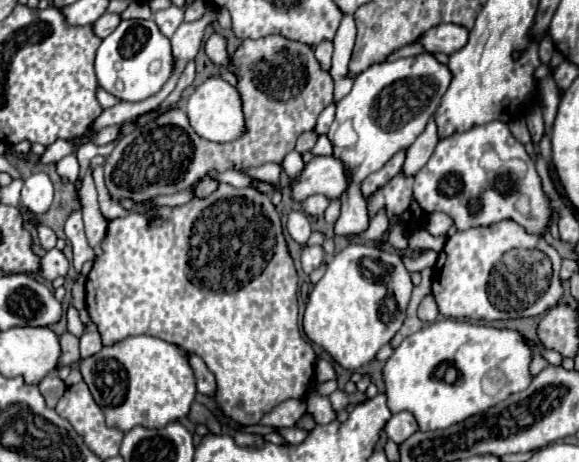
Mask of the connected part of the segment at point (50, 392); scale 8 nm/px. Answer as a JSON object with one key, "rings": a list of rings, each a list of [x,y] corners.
{"rings":[[[48,375],[48,377],[44,377],[38,387],[40,387],[40,393],[44,395],[48,407],[54,407],[56,401],[58,401],[58,399],[64,395],[64,391],[66,391],[66,383],[64,383],[58,375]]]}

